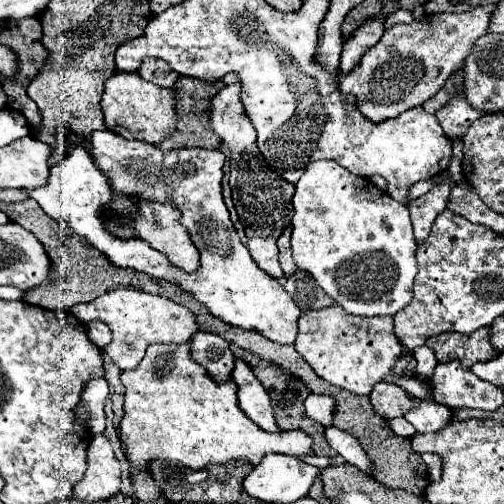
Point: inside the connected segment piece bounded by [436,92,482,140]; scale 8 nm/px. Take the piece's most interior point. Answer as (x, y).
(455, 119)

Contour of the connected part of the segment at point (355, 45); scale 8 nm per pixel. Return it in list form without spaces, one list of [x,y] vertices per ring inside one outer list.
[[[374,16],[372,20],[368,18],[350,36],[350,40],[346,38],[344,40],[344,48],[342,48],[342,58],[340,58],[340,72],[348,74],[358,64],[362,54],[380,40],[382,32],[384,32],[384,18],[382,16]]]

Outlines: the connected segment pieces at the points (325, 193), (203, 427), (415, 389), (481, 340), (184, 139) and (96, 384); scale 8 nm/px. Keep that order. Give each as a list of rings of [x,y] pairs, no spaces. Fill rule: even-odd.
[[[334,160],[310,164],[292,198],[292,250],[300,270],[314,276],[318,286],[346,312],[356,316],[394,316],[412,300],[412,282],[416,276],[416,240],[408,208],[378,190],[370,180],[362,180]]]
[[[154,344],[146,350],[144,360],[134,368],[122,372],[126,388],[124,418],[120,422],[124,452],[130,462],[138,464],[140,472],[134,480],[136,498],[152,502],[160,496],[160,488],[150,476],[148,462],[154,458],[176,460],[184,466],[198,470],[206,464],[226,464],[230,460],[250,460],[254,466],[264,454],[312,454],[312,438],[302,430],[270,434],[256,426],[238,406],[238,386],[232,378],[214,382],[210,374],[194,364],[190,344],[166,346]]]
[[[394,374],[384,378],[384,382],[393,383],[403,388],[407,393],[425,400],[434,401],[430,394],[428,384],[417,378],[398,378]]]
[[[482,328],[482,332],[472,332],[466,336],[462,336],[460,332],[442,332],[426,340],[426,344],[434,350],[440,362],[452,360],[454,354],[464,368],[470,368],[476,362],[492,360],[496,356],[488,340],[488,328]]]
[[[180,76],[176,80],[176,84],[172,86],[174,98],[176,98],[176,116],[178,116],[178,124],[176,130],[172,132],[172,140],[176,144],[176,148],[216,148],[218,136],[214,136],[210,132],[210,100],[214,98],[214,94],[222,88],[222,82],[214,82],[214,84],[202,84],[200,80],[188,78],[188,76]]]
[[[94,378],[86,384],[82,392],[82,400],[78,406],[78,418],[86,424],[88,432],[102,434],[106,426],[104,402],[108,396],[108,382],[104,378]]]

